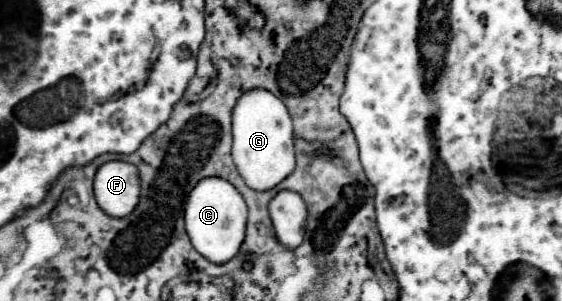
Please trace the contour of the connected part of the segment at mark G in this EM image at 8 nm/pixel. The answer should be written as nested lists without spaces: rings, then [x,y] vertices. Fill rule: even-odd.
[[[252,90],[238,98],[232,112],[232,158],[248,188],[266,192],[294,172],[294,134],[286,106],[268,90]]]

